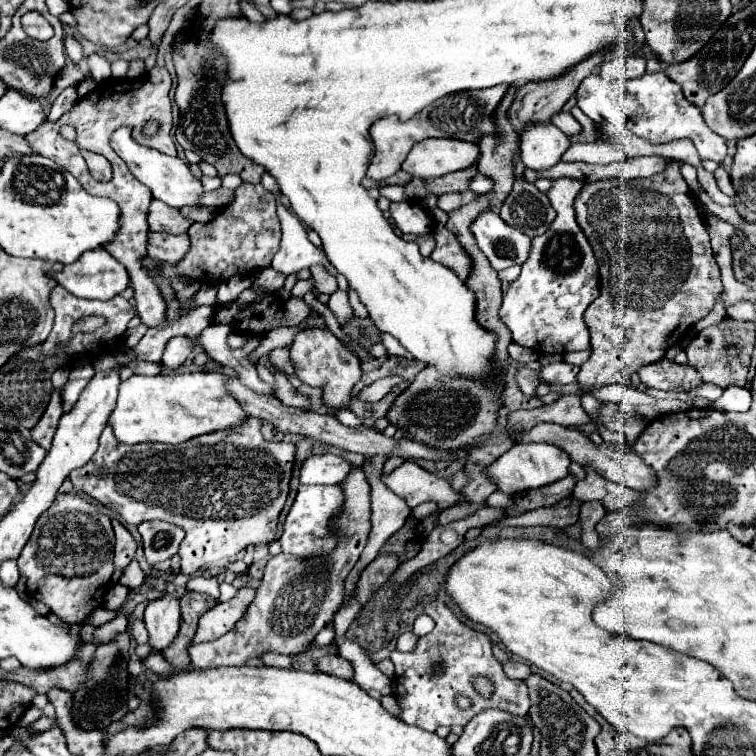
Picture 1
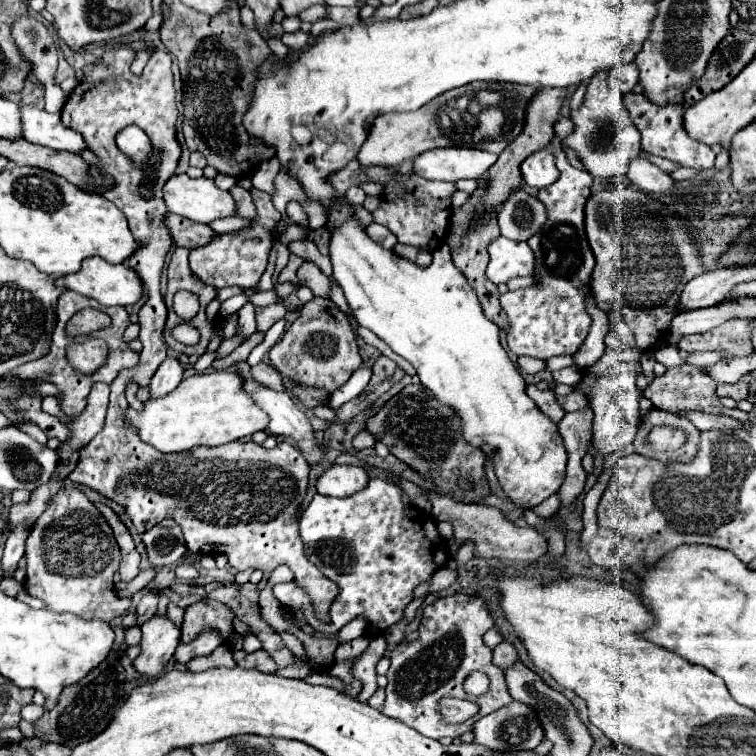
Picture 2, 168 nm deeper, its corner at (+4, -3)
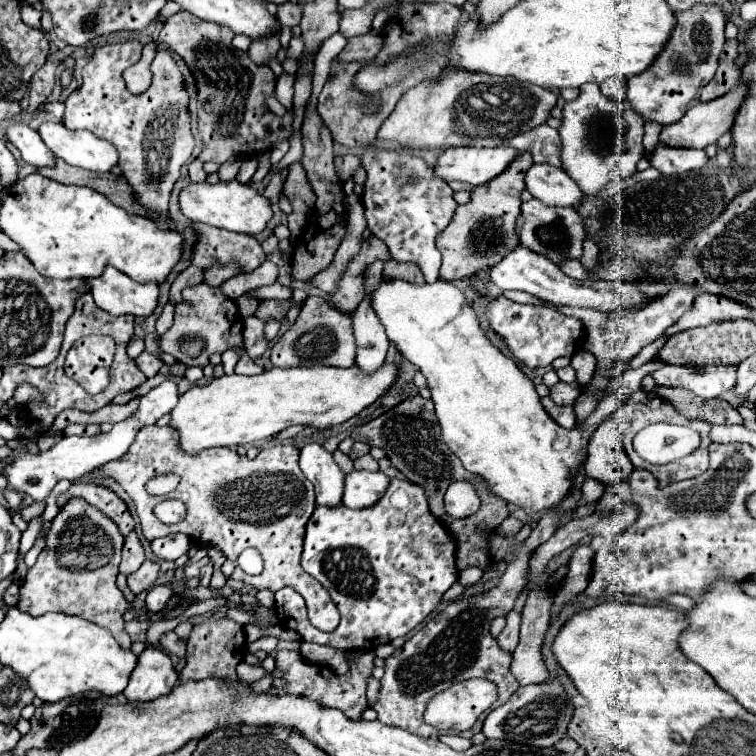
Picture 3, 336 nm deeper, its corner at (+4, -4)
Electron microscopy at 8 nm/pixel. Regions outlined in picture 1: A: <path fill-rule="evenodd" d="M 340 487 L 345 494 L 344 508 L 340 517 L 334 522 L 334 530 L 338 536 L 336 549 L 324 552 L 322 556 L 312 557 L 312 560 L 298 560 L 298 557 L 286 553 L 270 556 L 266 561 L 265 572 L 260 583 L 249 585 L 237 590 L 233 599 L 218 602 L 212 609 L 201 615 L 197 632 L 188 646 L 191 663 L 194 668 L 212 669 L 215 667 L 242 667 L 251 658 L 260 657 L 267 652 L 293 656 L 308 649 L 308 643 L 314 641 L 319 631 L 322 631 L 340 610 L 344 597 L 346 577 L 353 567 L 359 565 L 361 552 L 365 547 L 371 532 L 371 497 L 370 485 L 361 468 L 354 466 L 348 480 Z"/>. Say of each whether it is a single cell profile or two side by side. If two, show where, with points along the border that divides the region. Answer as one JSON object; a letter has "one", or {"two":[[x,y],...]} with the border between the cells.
{"A":{"two":[[256,587],[254,597],[247,605],[243,616],[232,628],[214,640],[191,643]]}}

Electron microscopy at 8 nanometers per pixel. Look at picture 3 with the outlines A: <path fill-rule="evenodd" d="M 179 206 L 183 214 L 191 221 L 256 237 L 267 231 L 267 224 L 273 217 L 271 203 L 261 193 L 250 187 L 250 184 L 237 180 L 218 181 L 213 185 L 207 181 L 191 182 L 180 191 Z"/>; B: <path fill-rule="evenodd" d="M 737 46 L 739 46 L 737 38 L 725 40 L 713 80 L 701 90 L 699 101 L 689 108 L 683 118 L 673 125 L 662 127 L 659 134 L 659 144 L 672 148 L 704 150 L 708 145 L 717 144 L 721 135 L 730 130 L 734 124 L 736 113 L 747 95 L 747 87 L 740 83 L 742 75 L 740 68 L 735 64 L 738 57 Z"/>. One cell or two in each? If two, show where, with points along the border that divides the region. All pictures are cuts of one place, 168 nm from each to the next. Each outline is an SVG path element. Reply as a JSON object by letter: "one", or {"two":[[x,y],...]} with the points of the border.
{"A":"one","B":{"two":[[740,83],[712,100],[699,101]]}}

